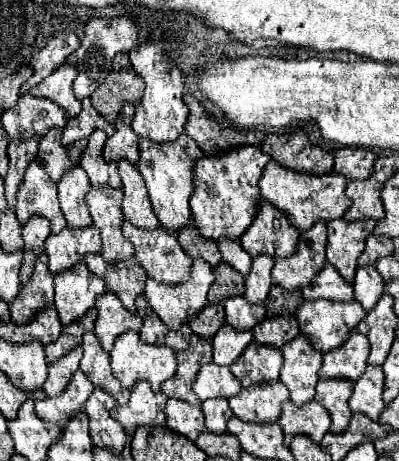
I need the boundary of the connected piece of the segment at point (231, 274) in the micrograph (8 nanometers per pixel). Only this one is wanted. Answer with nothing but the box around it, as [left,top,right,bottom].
[208,264,244,304]

